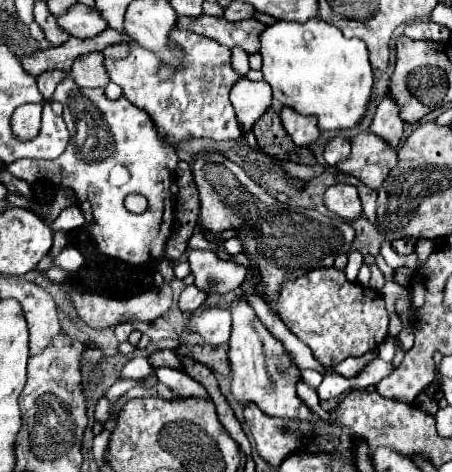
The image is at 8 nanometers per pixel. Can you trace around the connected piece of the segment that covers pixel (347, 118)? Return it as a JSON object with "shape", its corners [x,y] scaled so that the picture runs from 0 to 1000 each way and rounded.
{"shape":[[[699,36],[677,49],[611,44],[575,74],[575,117],[606,210],[668,244],[699,244],[708,273],[774,273],[810,239],[827,163],[801,83],[765,83],[748,57]]]}

